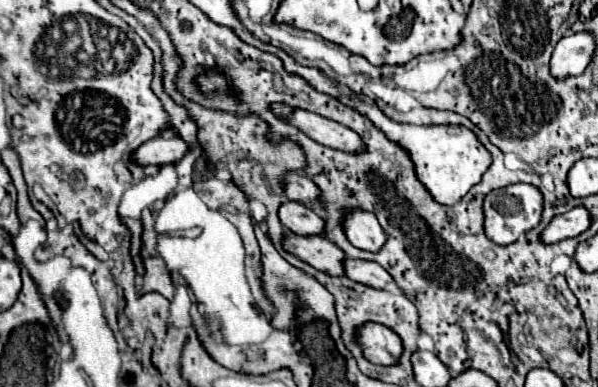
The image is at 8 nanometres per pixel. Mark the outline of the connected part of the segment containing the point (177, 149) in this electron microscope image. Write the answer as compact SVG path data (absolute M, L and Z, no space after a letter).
M168 132L168 134L158 134L156 138L138 146L130 158L140 166L150 166L150 164L162 166L178 162L186 154L186 150L188 150L186 142L180 140L176 134Z

